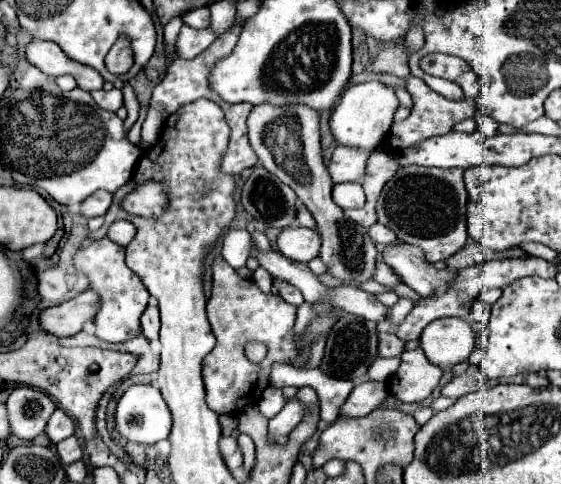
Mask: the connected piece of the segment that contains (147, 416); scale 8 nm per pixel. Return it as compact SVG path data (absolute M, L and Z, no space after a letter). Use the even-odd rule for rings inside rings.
M132 384L116 406L116 430L122 438L136 444L156 444L158 440L164 440L170 436L172 416L168 406L162 400L162 394L152 384Z

